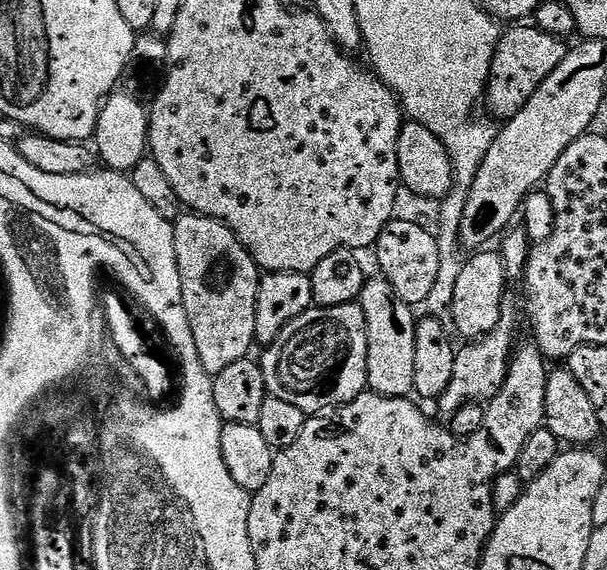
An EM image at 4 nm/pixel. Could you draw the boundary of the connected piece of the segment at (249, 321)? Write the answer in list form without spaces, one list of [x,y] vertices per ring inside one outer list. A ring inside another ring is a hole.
[[[184,214],[174,221],[175,225],[175,245],[177,246],[177,266],[181,270],[181,294],[185,298],[185,314],[189,314],[189,330],[193,330],[193,342],[197,342],[197,354],[201,358],[201,366],[205,366],[208,374],[214,378],[217,374],[221,374],[221,370],[233,366],[233,362],[248,359],[250,348],[255,344],[255,307],[257,306],[257,290],[259,289],[259,277],[261,269],[245,250],[242,242],[233,234],[233,230],[229,230],[229,226],[225,226],[219,220],[214,220],[208,216],[200,216],[198,214]]]

